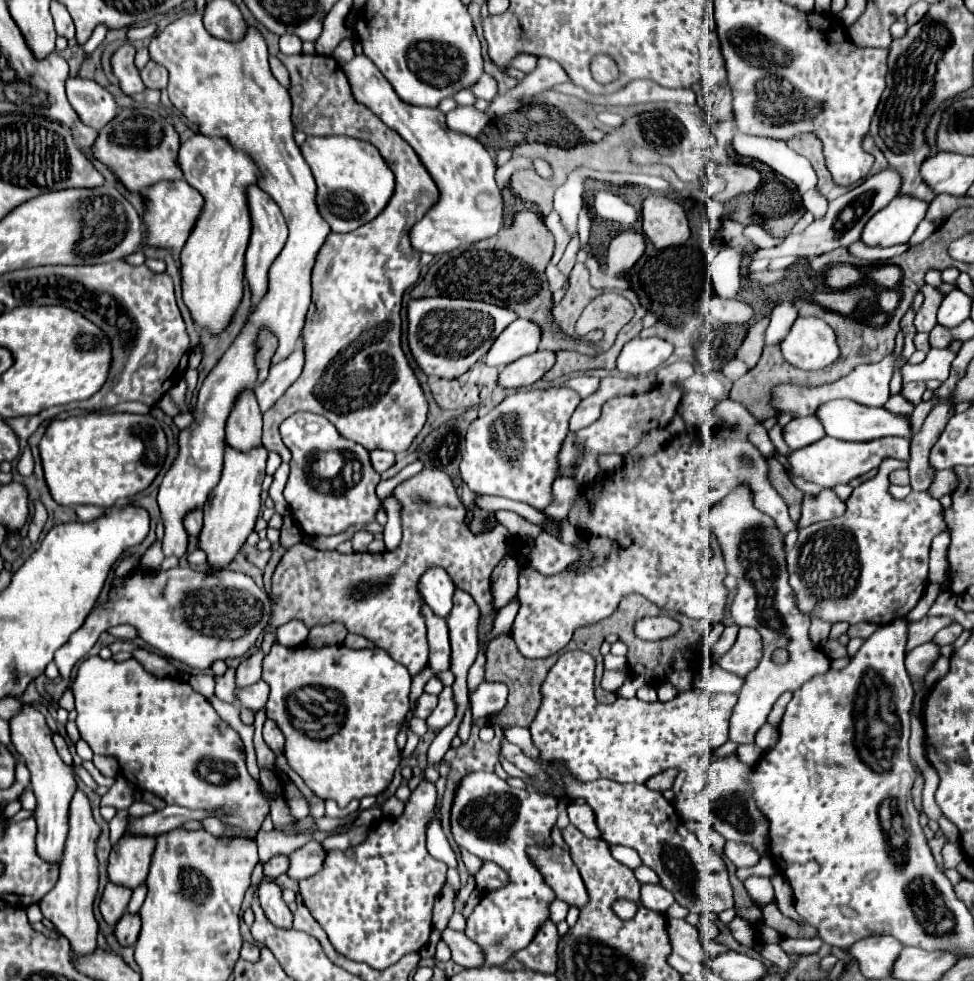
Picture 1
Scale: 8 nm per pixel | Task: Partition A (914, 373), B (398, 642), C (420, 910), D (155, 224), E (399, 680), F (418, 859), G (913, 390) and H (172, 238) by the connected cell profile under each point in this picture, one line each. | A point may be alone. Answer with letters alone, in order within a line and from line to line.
A
B
C F
D H
E
G

